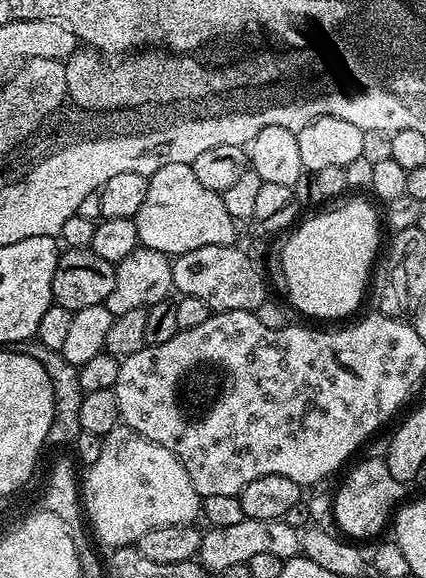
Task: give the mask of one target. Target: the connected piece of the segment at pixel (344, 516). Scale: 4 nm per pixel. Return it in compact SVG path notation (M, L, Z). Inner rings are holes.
M384 458L365 459L362 463L356 463L348 468L349 476L342 481L341 488L336 488L333 497L336 530L353 541L373 538L376 540L376 535L384 527L386 530L390 526L395 512L406 502L407 487L395 477L391 477L391 469L387 469Z

